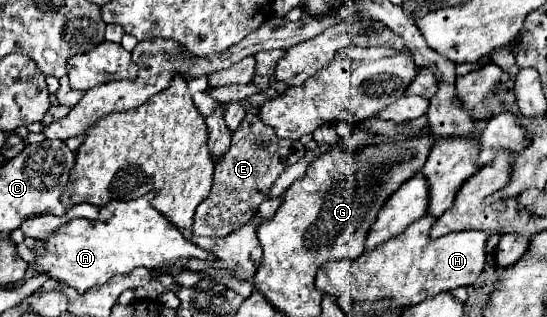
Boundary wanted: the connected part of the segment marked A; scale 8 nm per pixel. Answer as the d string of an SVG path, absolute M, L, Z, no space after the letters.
M143 196L137 200L129 200L129 202L111 202L105 208L101 208L101 212L95 220L75 218L69 224L65 224L63 228L59 228L53 236L47 238L47 250L39 254L39 258L35 262L35 270L45 272L51 278L57 278L59 282L85 294L89 288L105 284L109 278L113 278L117 274L123 274L123 276L131 274L135 268L147 268L149 272L159 272L159 268L173 264L171 274L181 274L183 268L177 268L175 260L191 260L191 258L213 260L213 252L203 250L201 246L187 240L183 236L181 228L175 228L175 224L171 224L167 220L167 216L163 216L161 212L151 208L151 196Z

